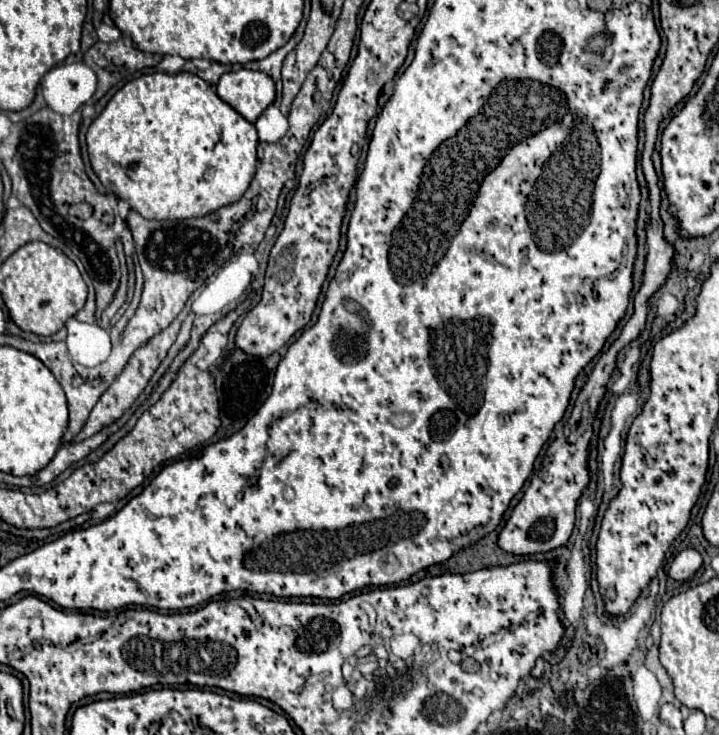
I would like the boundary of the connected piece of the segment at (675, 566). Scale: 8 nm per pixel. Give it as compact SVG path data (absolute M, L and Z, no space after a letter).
M685 548L671 560L669 576L677 582L685 582L701 568L703 558L695 548Z

